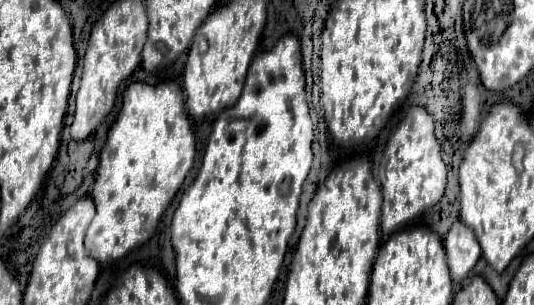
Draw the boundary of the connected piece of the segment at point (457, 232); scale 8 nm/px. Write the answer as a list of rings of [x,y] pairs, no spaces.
[[[457,220],[449,228],[449,232],[443,240],[443,246],[445,246],[445,252],[447,252],[451,278],[455,282],[463,282],[481,256],[479,242],[477,242],[475,234],[461,220]]]

